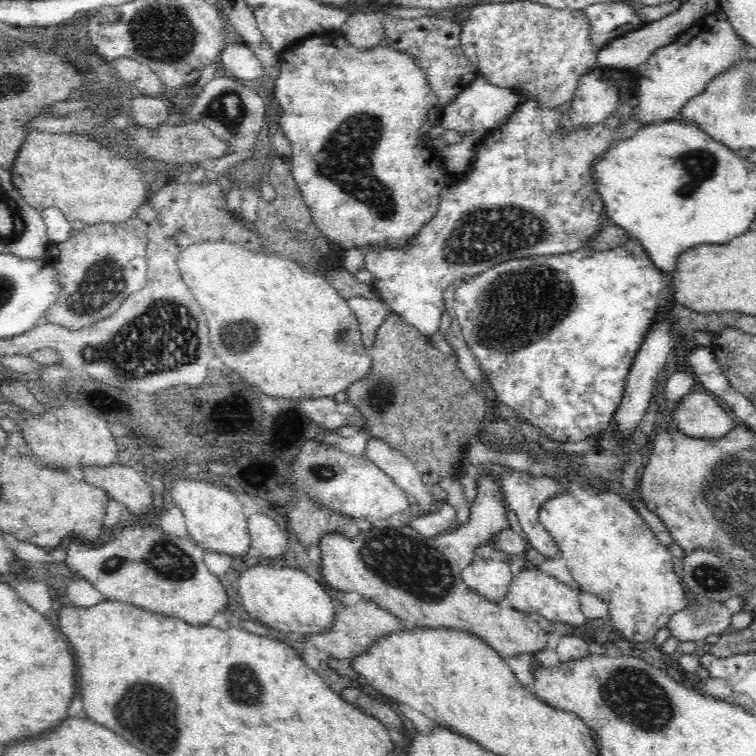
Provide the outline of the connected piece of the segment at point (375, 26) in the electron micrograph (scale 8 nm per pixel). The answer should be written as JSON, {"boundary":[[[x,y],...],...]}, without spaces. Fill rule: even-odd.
{"boundary":[[[365,8],[364,12],[352,14],[343,24],[340,32],[352,47],[358,50],[368,50],[384,43],[384,27],[382,15],[372,8]]]}

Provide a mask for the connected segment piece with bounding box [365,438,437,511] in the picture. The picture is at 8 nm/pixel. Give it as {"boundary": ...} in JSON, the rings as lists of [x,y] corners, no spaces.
{"boundary":[[[370,438],[367,442],[365,457],[374,462],[392,481],[404,490],[411,501],[424,510],[432,511],[437,506],[430,488],[423,482],[414,464],[400,451],[390,447],[379,438]]]}

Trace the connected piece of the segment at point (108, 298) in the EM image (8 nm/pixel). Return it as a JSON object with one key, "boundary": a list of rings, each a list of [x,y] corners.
{"boundary":[[[137,216],[130,217],[122,224],[87,224],[81,231],[74,232],[65,243],[58,244],[60,255],[50,265],[57,272],[61,291],[43,316],[43,322],[63,326],[68,330],[86,328],[112,316],[130,294],[144,287],[147,281],[147,226],[148,222]]]}

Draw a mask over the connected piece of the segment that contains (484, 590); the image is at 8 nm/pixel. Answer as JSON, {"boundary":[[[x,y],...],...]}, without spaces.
{"boundary":[[[495,555],[490,559],[475,559],[462,570],[463,582],[490,602],[500,602],[507,597],[513,575],[510,559]]]}

